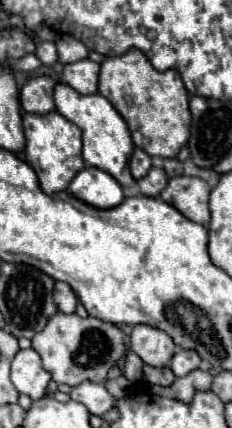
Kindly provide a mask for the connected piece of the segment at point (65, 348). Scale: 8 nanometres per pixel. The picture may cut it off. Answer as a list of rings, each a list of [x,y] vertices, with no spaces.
[[[54,313],[46,327],[32,337],[32,347],[38,351],[38,355],[42,357],[42,367],[52,373],[52,379],[56,383],[74,387],[86,379],[92,383],[104,383],[108,371],[128,353],[124,337],[126,335],[118,325],[104,323],[96,317],[82,319],[76,313]]]

